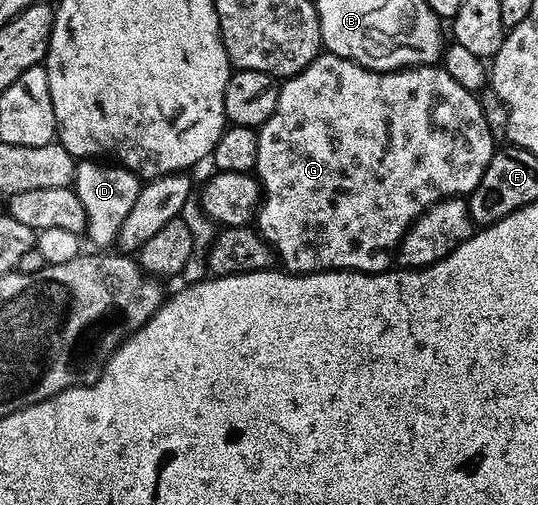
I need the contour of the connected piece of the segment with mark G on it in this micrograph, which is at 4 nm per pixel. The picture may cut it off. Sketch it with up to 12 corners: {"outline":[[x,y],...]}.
{"outline":[[323,52],[258,130],[291,274],[381,274],[495,151],[441,65]]}

